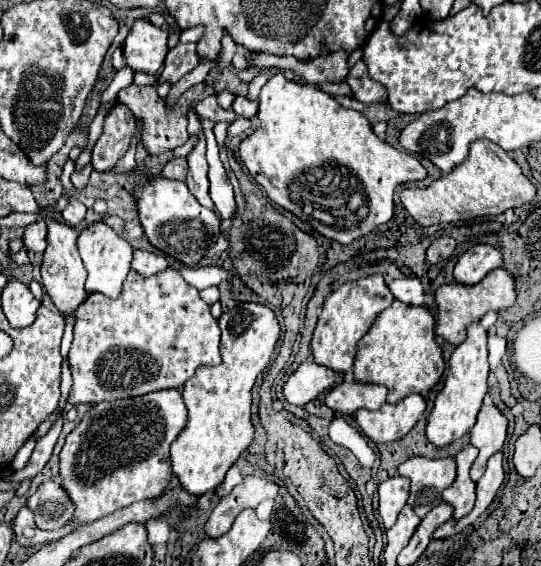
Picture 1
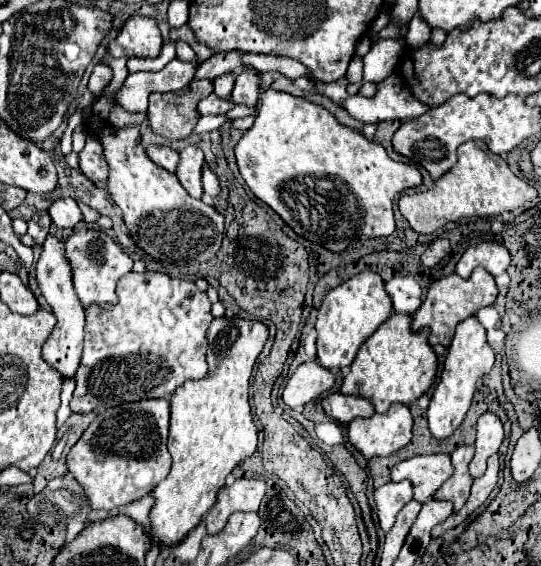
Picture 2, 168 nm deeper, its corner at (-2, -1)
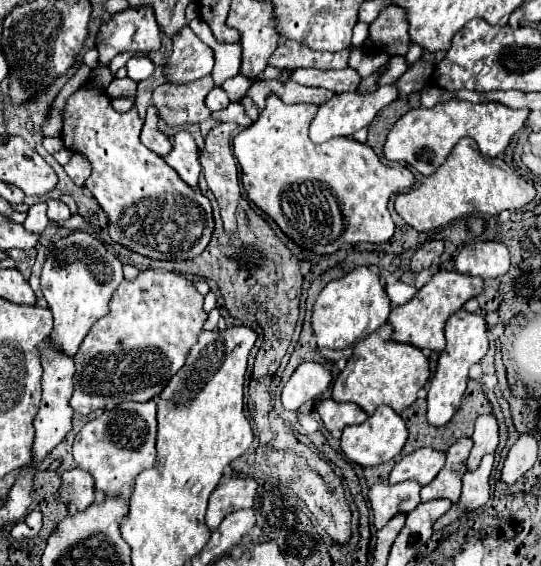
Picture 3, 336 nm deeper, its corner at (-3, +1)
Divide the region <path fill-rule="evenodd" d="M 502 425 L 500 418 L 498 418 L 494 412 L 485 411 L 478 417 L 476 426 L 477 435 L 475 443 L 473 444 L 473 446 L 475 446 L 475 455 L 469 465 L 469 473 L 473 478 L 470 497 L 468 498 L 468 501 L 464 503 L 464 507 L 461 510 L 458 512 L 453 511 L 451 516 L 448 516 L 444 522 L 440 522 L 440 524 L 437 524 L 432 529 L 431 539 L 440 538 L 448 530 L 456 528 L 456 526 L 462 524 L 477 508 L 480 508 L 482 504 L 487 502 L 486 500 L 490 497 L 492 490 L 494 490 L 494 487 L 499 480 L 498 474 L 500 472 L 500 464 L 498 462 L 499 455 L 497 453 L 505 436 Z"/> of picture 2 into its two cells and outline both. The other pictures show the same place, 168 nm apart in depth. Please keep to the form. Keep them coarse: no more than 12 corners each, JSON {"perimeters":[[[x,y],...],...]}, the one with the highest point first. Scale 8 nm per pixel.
{"perimeters":[[[494,412],[478,417],[475,455],[469,473],[480,478],[490,456],[504,440],[502,422]],[[498,454],[488,458],[486,473],[473,479],[464,507],[432,529],[431,539],[462,524],[487,502],[499,480]]]}

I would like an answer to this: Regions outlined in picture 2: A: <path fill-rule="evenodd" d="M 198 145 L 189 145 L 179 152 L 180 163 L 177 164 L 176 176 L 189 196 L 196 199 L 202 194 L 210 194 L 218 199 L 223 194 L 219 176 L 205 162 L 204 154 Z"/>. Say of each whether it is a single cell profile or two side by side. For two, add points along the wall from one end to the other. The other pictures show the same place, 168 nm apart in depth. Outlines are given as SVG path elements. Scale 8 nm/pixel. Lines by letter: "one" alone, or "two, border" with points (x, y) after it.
A: two, border (204, 161), (201, 167), (201, 181), (205, 192)

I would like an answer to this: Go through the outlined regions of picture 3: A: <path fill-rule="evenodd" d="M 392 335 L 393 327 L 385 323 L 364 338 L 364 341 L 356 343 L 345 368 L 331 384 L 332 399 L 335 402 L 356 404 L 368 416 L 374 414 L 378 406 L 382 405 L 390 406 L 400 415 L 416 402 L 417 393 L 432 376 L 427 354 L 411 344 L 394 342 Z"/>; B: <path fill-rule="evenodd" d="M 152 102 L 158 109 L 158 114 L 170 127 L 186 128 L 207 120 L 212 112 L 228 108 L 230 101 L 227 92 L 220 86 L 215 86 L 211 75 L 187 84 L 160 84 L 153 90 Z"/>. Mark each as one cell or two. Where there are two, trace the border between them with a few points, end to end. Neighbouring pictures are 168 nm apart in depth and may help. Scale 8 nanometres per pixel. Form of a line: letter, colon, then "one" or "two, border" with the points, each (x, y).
A: one
B: two, border (214, 85), (204, 97), (204, 103), (211, 112)

